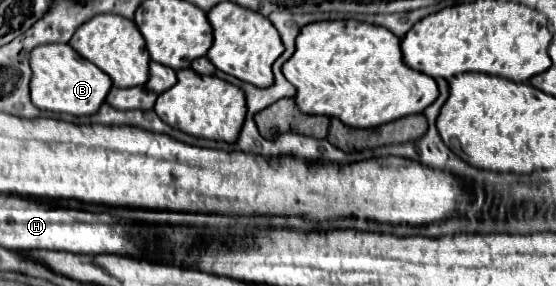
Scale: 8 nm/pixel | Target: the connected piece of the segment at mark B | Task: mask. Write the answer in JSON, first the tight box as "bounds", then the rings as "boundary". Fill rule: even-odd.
{"bounds":[30,44,112,116],"boundary":[[[42,44],[34,48],[30,52],[30,68],[30,96],[40,110],[72,116],[90,116],[96,114],[112,88],[112,80],[96,64],[78,56],[70,44]]]}

